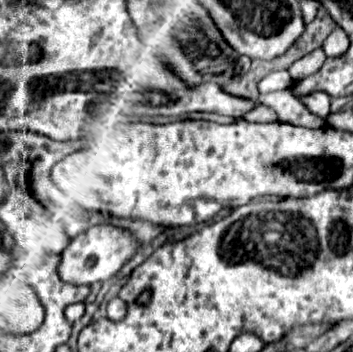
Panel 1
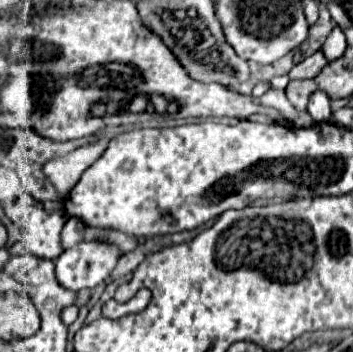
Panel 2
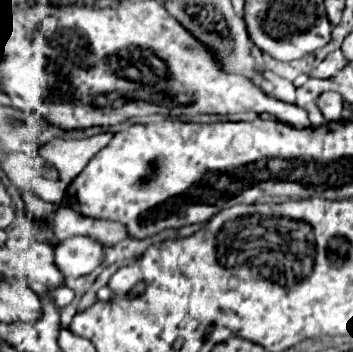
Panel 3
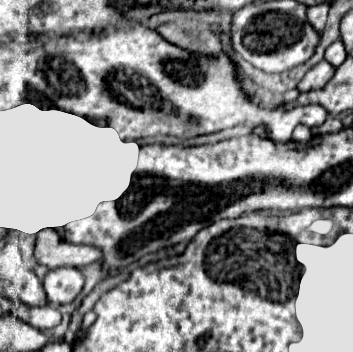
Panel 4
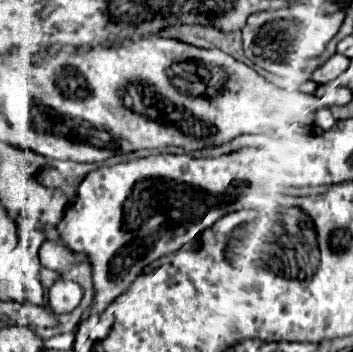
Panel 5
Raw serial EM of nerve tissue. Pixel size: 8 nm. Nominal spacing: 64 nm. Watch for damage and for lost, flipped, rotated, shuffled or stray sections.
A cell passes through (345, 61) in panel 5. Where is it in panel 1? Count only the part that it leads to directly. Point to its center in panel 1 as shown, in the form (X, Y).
(309, 66)

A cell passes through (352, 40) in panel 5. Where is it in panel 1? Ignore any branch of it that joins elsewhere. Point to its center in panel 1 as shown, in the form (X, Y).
(338, 43)

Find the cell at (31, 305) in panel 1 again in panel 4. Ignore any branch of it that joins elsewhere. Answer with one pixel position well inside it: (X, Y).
(6, 334)

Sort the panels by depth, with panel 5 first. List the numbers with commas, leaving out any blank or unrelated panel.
5, 4, 3, 2, 1

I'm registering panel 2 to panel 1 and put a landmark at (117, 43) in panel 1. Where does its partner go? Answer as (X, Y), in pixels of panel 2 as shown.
(119, 39)

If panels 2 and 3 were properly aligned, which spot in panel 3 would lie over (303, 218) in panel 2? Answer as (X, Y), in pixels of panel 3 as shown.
(307, 220)

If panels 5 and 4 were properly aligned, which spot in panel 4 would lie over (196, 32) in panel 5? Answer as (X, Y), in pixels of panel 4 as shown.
(190, 26)

